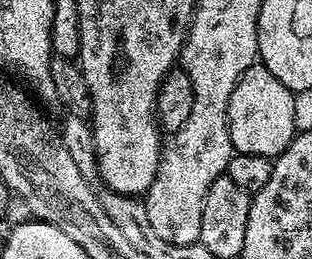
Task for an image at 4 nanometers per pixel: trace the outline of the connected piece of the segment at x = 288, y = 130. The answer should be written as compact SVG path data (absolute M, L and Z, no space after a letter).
M255 62L248 70L244 70L244 74L236 82L236 90L232 90L232 98L228 102L228 126L234 151L277 158L294 141L296 135L294 98L295 93L290 92L288 86L284 86L284 82L277 80L261 62Z

